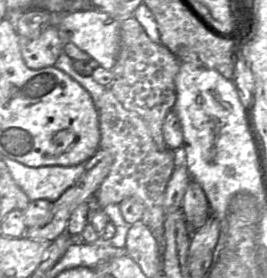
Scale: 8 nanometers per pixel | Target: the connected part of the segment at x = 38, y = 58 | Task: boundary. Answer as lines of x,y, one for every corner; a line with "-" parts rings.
49,26
39,37
19,36
23,60
30,69
54,66
63,52
64,38
57,26

